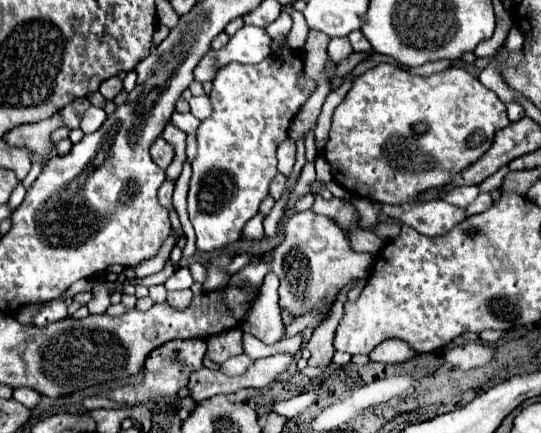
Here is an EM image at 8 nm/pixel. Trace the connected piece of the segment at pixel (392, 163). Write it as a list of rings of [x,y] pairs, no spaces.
[[[377,64],[353,80],[353,88],[335,108],[323,158],[331,166],[333,180],[351,194],[381,204],[405,204],[423,190],[445,186],[453,174],[479,160],[491,148],[495,132],[505,126],[509,126],[505,104],[465,68],[453,66],[439,74],[417,76],[393,64]]]

